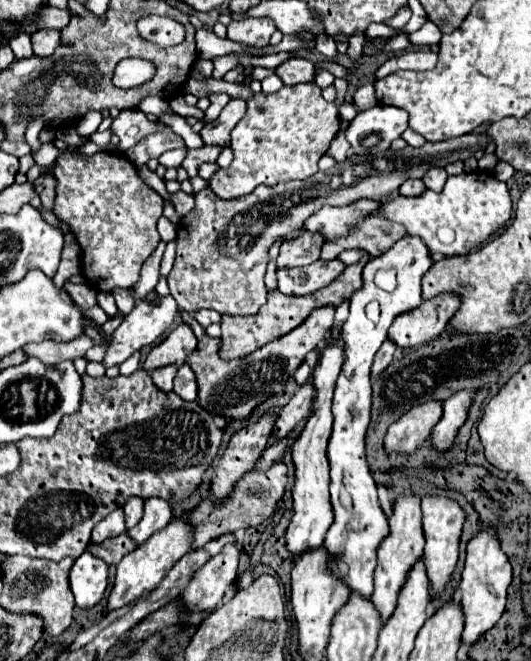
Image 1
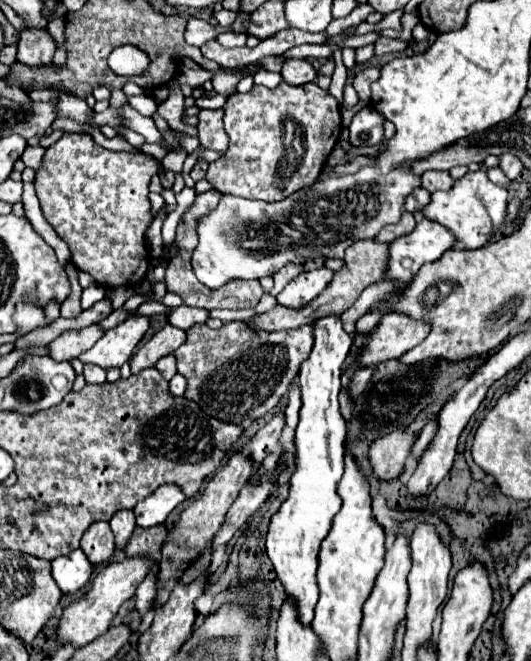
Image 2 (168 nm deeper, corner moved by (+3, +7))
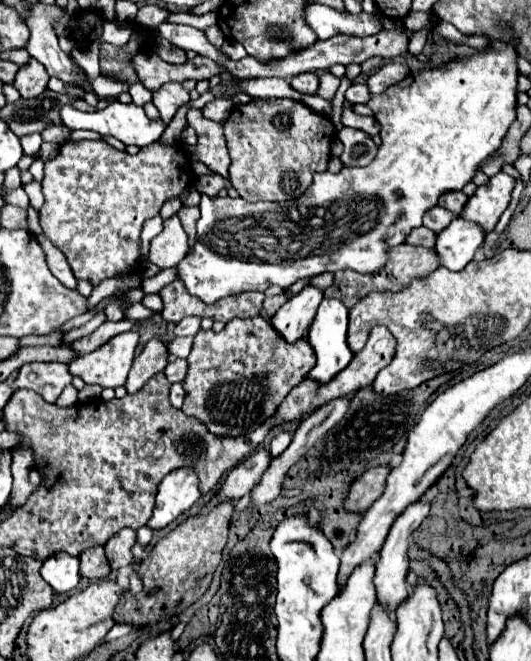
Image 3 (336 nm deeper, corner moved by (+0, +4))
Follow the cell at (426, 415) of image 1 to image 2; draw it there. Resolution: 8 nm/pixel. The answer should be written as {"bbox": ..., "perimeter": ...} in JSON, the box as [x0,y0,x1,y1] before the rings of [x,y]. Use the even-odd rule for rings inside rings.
{"bbox":[369,426,417,480],"perimeter":[[[405,426],[377,438],[369,448],[369,460],[375,474],[381,480],[397,478],[405,468],[405,460],[411,454],[415,440],[417,432],[409,432]]]}

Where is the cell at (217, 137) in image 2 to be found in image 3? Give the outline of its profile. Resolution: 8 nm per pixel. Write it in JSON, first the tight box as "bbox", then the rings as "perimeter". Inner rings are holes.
{"bbox":[184,107,230,179],"perimeter":[[[194,107],[188,109],[186,119],[198,133],[198,145],[196,147],[188,147],[188,145],[184,147],[188,157],[192,161],[202,161],[208,169],[212,169],[214,173],[228,179],[230,155],[228,155],[226,141],[222,135],[222,125],[216,121],[204,119],[200,109],[194,109]]]}

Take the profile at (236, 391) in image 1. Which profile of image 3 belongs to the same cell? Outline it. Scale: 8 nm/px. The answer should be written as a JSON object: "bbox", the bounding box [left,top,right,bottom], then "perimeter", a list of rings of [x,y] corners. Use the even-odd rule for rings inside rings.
{"bbox":[182,317,316,437],"perimeter":[[[252,317],[248,321],[230,321],[220,333],[200,331],[194,337],[192,353],[188,357],[188,377],[184,381],[186,401],[182,405],[182,411],[190,417],[200,419],[208,431],[216,437],[240,437],[246,431],[258,429],[272,413],[278,409],[278,405],[284,401],[284,397],[310,373],[314,367],[316,355],[312,353],[312,347],[306,341],[296,341],[296,345],[288,345],[264,317]]]}

